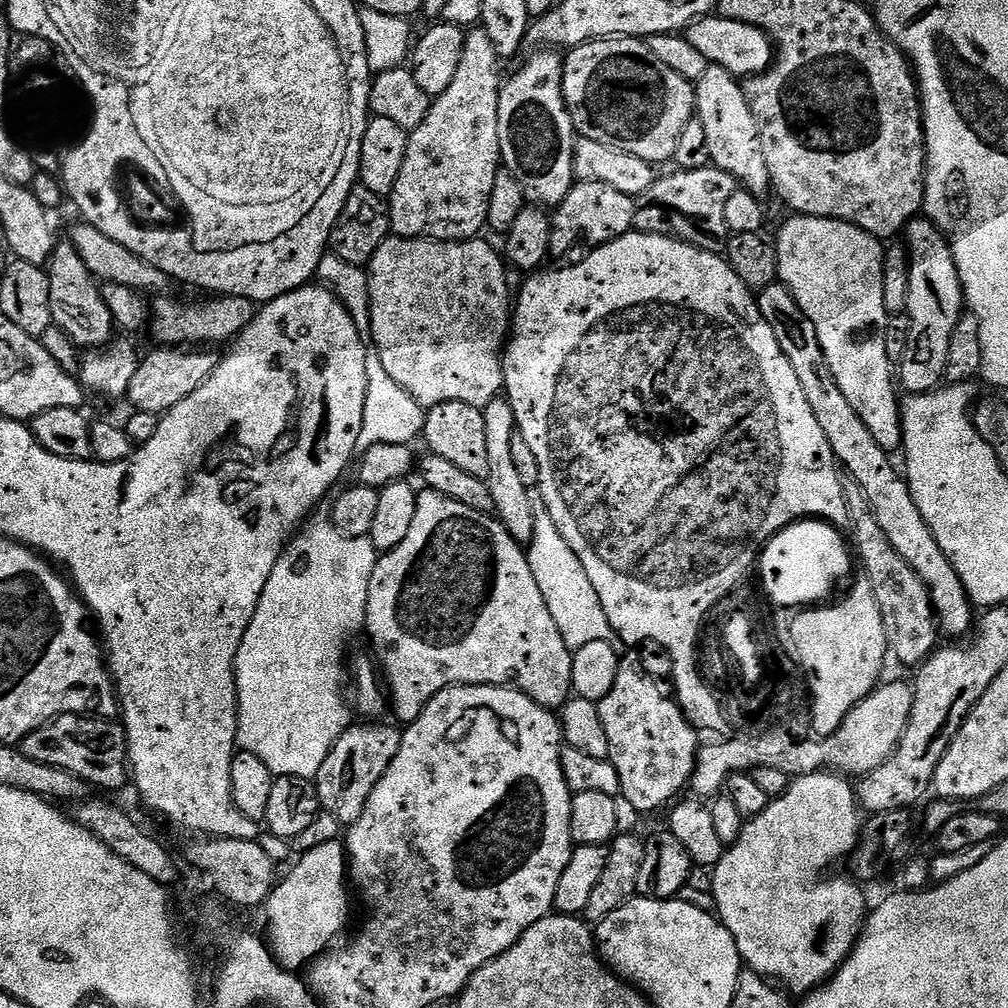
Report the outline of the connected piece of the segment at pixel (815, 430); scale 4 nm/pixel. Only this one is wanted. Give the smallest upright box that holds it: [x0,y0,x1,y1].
[504,231,848,734]

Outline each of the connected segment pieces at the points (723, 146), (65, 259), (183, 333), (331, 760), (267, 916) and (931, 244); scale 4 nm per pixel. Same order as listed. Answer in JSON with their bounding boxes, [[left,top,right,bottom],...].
[[694,64,772,198],[46,242,114,350],[150,294,253,346],[314,723,402,826],[262,840,348,970],[898,218,966,394]]

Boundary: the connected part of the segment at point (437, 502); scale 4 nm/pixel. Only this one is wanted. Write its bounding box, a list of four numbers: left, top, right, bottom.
[366,491,573,725]

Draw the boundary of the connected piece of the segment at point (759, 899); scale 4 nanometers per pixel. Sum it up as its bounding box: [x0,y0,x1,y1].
[712,770,866,997]

